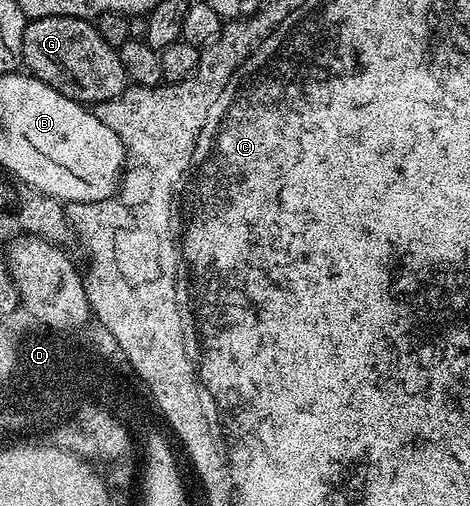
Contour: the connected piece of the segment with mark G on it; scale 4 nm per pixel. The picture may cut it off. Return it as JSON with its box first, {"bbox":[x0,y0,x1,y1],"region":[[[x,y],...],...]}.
{"bbox":[21,16,127,106],"region":[[[80,16],[30,19],[23,30],[21,62],[28,75],[47,82],[47,86],[59,90],[59,94],[86,106],[106,104],[127,87],[118,49],[105,42],[96,27]]]}

